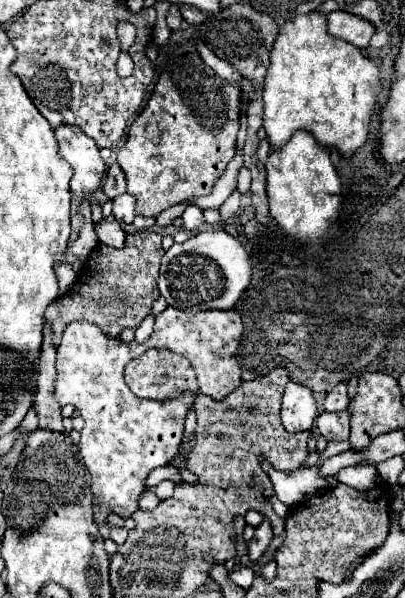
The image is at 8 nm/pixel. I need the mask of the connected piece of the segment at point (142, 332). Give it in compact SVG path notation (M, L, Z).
M149 314L149 316L141 322L141 326L135 330L135 342L145 342L145 340L147 340L147 336L153 332L153 320L155 320L155 316Z

